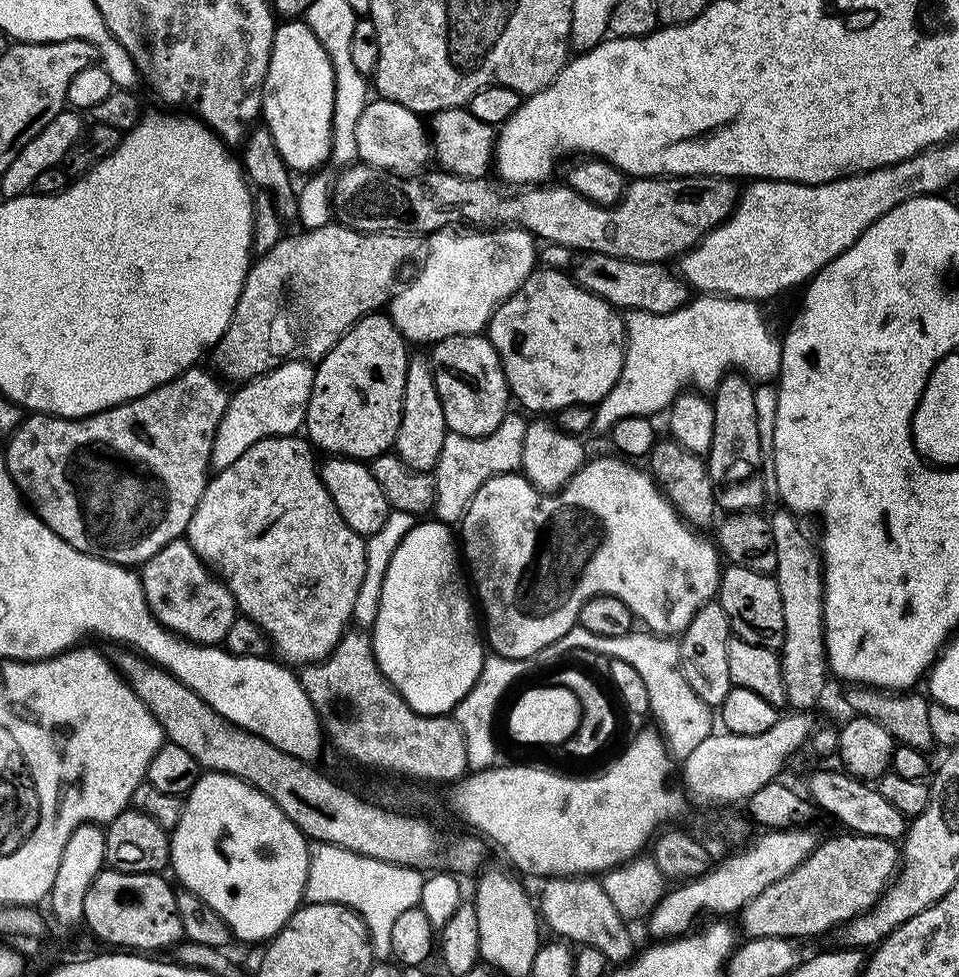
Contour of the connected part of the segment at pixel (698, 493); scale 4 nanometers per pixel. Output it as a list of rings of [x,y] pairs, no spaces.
[[[660,438],[648,453],[646,464],[652,479],[656,482],[656,487],[676,507],[676,512],[686,523],[697,530],[708,530],[704,528],[713,527],[712,519],[715,518],[716,512],[718,513],[716,487],[712,484],[704,456],[695,456],[676,440]]]

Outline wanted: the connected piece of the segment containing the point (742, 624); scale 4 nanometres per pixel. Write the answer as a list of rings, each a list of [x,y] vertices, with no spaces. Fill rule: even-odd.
[[[729,563],[720,573],[718,603],[730,622],[735,639],[773,650],[783,646],[786,621],[782,618],[782,594],[778,594],[775,575]]]

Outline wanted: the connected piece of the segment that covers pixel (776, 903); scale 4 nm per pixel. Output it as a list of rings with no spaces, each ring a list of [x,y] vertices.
[[[843,835],[819,843],[786,878],[778,878],[758,898],[750,898],[738,913],[739,931],[748,938],[820,936],[867,914],[892,883],[902,863],[902,852],[886,838]]]

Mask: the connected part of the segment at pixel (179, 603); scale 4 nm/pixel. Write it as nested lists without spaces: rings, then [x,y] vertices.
[[[181,538],[162,546],[154,558],[142,565],[142,579],[146,602],[163,628],[169,628],[194,644],[223,645],[238,615],[236,599],[223,580],[191,548],[187,539]]]

